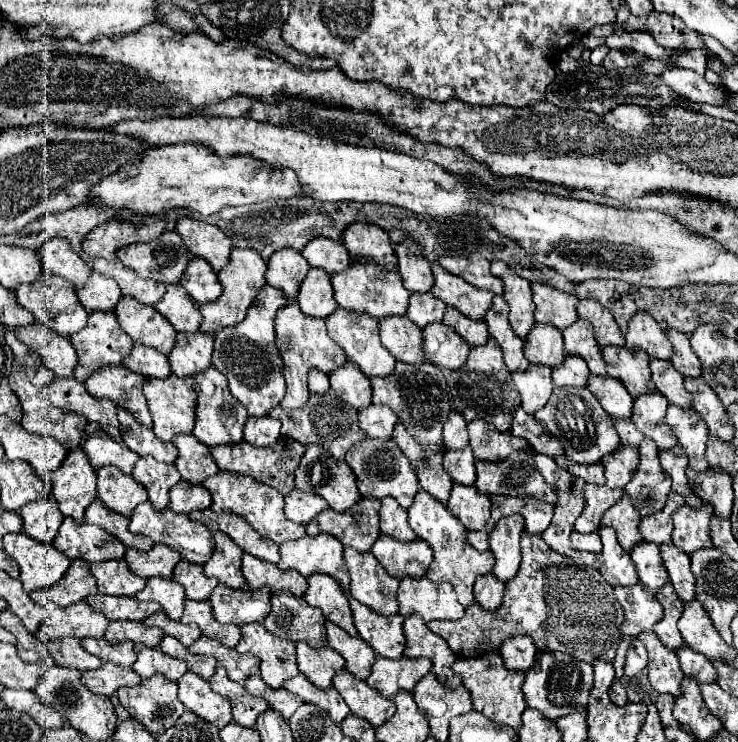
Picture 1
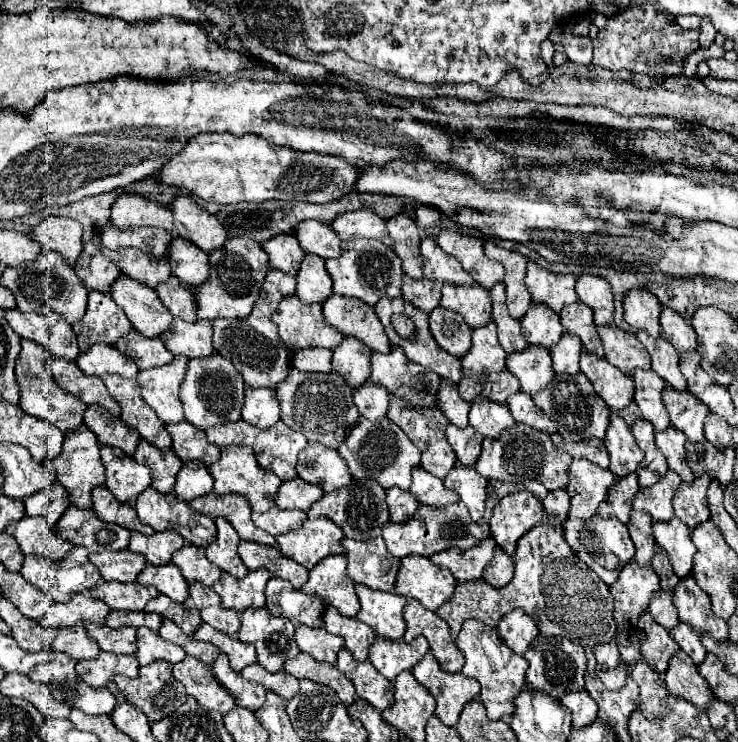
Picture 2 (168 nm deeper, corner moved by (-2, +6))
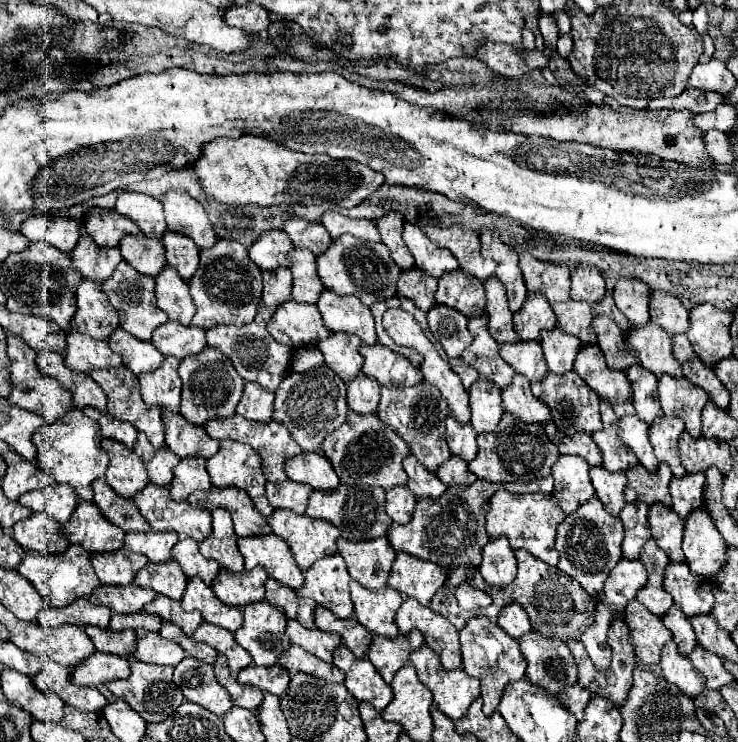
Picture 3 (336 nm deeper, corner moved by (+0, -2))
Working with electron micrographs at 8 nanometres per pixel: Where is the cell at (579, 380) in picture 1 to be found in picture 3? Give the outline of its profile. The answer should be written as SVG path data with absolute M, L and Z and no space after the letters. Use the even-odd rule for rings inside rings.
M555 327L551 331L541 333L541 347L547 361L547 369L551 373L561 375L573 369L573 361L577 357L577 351L581 349L581 341Z

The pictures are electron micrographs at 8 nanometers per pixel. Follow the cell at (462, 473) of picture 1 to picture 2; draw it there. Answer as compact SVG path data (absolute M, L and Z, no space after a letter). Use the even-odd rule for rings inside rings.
M453 423L447 425L447 433L445 435L447 435L447 443L457 453L459 463L463 463L465 467L471 467L475 463L475 459L479 457L483 435L479 435L471 425L465 427L465 429L459 429Z

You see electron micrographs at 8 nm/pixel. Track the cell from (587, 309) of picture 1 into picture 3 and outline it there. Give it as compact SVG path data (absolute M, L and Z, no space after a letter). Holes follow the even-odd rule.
M579 265L571 273L571 299L573 301L587 301L591 305L601 303L605 297L605 281L595 267Z

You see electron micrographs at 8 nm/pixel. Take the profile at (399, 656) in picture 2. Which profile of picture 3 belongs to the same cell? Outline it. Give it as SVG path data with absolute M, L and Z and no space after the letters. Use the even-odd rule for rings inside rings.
M411 631L409 637L397 635L395 639L375 637L367 651L367 659L385 679L385 683L391 683L393 675L409 661L409 655L421 645L423 645L421 631Z

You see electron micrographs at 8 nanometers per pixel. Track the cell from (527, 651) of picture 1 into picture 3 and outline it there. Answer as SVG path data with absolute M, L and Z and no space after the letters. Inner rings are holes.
M513 603L513 605L507 605L505 611L501 611L501 615L499 615L499 619L497 619L497 625L499 625L505 633L509 633L515 641L519 641L523 635L527 635L527 633L533 631L525 609L519 607L519 605L515 605L515 603Z

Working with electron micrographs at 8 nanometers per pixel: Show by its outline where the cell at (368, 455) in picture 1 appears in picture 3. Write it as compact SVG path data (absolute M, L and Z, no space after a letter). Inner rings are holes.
M349 411L347 421L329 437L325 437L323 451L327 459L333 463L341 483L345 485L371 485L393 489L407 483L407 473L403 469L403 461L411 455L409 447L397 437L377 415L355 415Z

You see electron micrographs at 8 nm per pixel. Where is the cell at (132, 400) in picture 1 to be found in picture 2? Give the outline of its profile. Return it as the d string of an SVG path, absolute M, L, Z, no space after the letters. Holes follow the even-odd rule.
M107 343L91 345L85 353L81 353L75 359L75 363L85 375L95 375L95 377L101 377L105 373L119 373L123 377L135 379L139 373L133 359L129 359L127 355L123 355L113 345Z

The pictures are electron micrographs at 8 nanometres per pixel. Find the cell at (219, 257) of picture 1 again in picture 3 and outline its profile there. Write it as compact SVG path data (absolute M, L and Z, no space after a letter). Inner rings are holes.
M169 191L163 195L161 203L169 229L191 237L199 249L217 243L217 235L199 201L189 197L185 191Z

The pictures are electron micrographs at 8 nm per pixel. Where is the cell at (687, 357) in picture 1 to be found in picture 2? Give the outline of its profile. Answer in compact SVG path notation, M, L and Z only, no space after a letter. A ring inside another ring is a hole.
M663 307L659 323L663 329L663 337L667 337L679 353L697 349L697 335L693 327L677 311L673 311L671 307Z

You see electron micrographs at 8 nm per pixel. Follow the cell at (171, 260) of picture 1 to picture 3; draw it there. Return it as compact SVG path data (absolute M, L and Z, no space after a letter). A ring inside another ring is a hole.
M87 209L83 221L85 231L99 247L117 247L125 235L141 235L141 231L131 231L137 229L131 219L125 219L125 215L119 215L113 209Z

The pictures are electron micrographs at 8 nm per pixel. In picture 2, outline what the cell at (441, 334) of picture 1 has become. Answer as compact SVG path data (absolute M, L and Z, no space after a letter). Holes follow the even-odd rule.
M437 307L429 315L429 325L439 347L443 347L447 353L463 357L471 349L471 327L465 323L463 315Z

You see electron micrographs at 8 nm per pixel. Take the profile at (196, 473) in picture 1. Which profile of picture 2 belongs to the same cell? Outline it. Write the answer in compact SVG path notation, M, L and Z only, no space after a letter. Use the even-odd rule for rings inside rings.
M189 421L167 423L165 429L173 437L173 451L179 455L181 461L199 459L205 465L211 465L215 463L215 459L219 459L219 447L207 439L203 429L191 425Z

